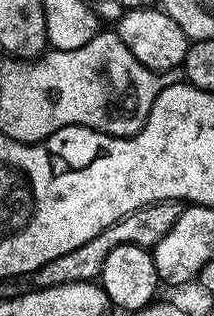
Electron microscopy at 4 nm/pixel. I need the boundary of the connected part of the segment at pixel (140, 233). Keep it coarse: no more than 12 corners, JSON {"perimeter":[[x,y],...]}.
{"perimeter":[[180,200],[143,206],[51,258],[37,288],[96,281],[111,250],[152,250],[179,222]]}

